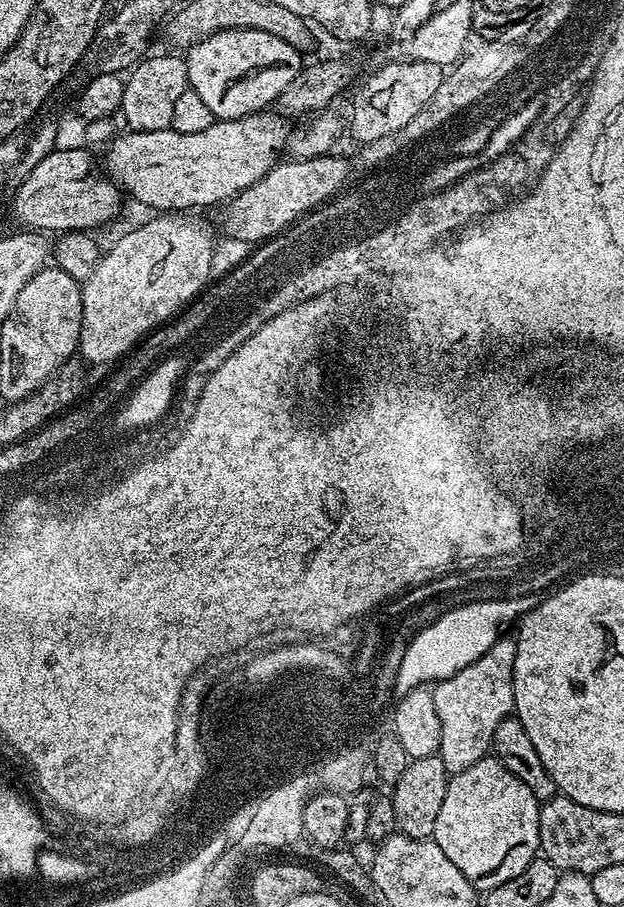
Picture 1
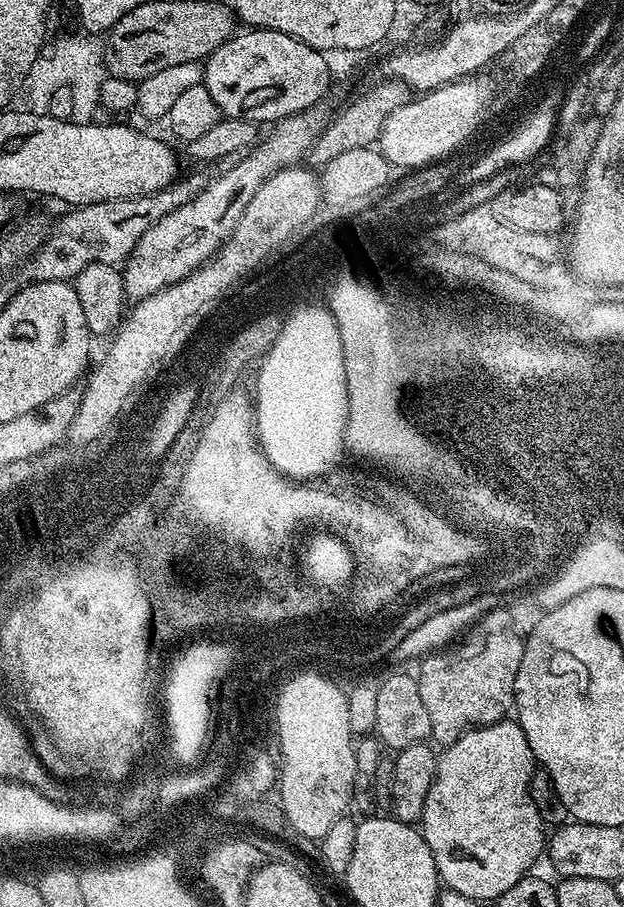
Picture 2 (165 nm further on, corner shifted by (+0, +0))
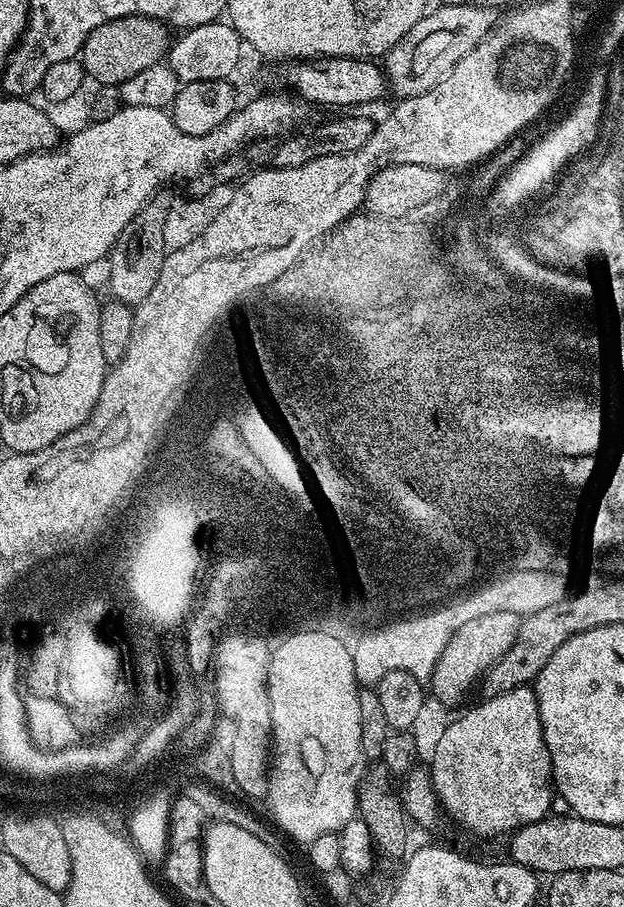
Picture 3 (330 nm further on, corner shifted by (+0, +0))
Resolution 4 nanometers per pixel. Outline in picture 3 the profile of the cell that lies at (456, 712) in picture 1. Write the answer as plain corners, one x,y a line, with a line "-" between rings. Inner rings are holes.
487,612
470,622
466,622
450,638
446,650
442,650
442,658
438,658
430,681
430,692
436,695
440,704
460,704
468,696
472,687
481,683
485,672
514,646
514,638
518,638
521,617
512,612

